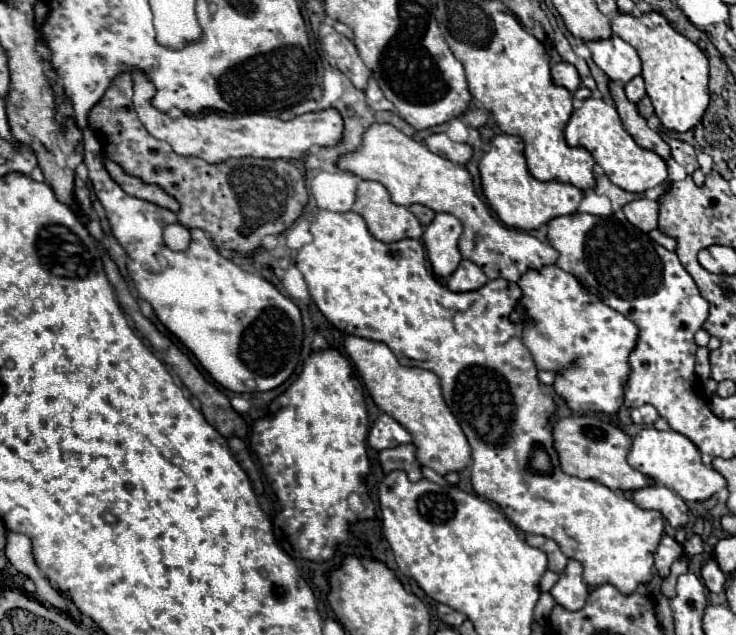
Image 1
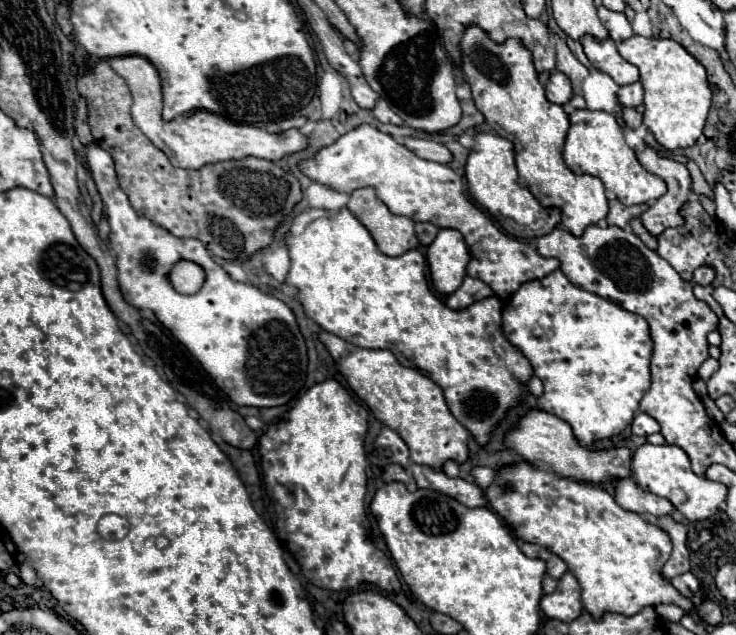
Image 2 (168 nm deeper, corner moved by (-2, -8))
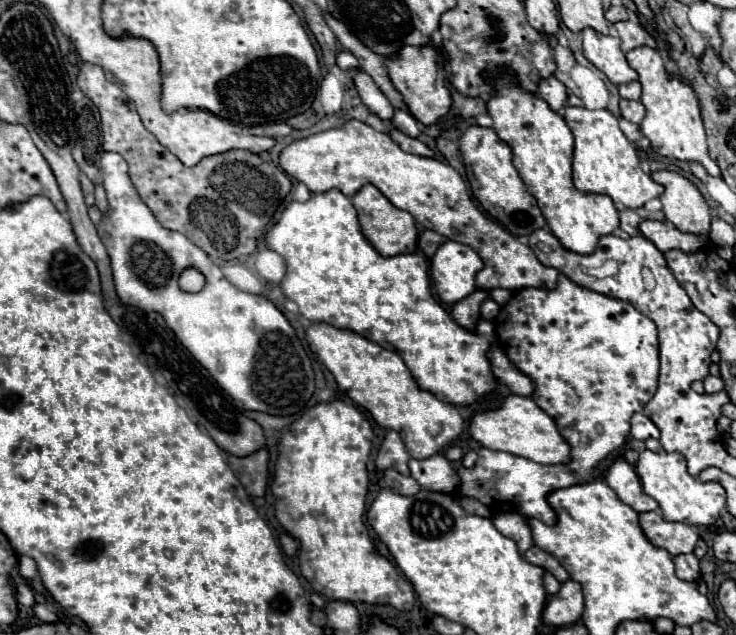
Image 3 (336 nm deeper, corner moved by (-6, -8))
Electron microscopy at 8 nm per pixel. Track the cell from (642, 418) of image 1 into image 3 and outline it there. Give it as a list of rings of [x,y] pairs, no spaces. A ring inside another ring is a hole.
[[[634,414],[632,416],[632,430],[630,430],[630,438],[636,440],[646,440],[646,438],[658,438],[660,432],[654,426],[654,422],[646,416],[646,414]]]

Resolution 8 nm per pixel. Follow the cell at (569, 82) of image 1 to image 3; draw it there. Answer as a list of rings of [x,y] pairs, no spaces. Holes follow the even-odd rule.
[[[550,76],[550,78],[540,80],[540,84],[538,84],[538,96],[540,96],[542,100],[546,100],[548,106],[550,106],[554,112],[560,112],[560,110],[566,106],[568,90],[566,90],[566,86],[564,86],[560,80],[556,80],[554,76]]]

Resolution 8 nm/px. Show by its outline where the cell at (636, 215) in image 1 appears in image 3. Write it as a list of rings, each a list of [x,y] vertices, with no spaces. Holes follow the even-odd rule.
[[[654,172],[652,180],[664,186],[660,200],[664,204],[662,210],[666,220],[680,232],[708,236],[712,214],[698,188],[676,172]]]

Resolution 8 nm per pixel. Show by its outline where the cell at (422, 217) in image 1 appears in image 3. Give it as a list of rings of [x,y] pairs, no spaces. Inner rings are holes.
[[[424,230],[420,234],[420,250],[424,252],[426,258],[432,258],[436,254],[436,250],[446,242],[446,238],[434,230]]]

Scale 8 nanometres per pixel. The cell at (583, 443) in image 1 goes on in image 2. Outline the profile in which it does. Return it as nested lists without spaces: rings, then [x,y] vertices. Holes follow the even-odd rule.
[[[532,410],[528,412],[522,420],[520,426],[514,432],[506,434],[506,444],[516,450],[524,460],[528,462],[540,462],[540,464],[548,464],[550,470],[554,470],[556,474],[564,476],[564,478],[574,478],[580,482],[592,482],[592,484],[606,484],[610,480],[620,480],[620,478],[630,478],[632,470],[630,470],[630,460],[632,460],[632,452],[628,448],[588,448],[582,446],[578,442],[578,438],[574,436],[572,428],[568,422],[560,420],[554,414],[548,414],[544,410]]]

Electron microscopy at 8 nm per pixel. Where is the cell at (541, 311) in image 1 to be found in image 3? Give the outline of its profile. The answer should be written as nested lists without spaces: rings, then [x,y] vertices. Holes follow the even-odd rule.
[[[564,274],[558,276],[558,286],[554,290],[538,290],[538,288],[526,288],[526,290],[520,290],[516,292],[510,302],[506,302],[500,310],[500,314],[496,316],[494,320],[494,328],[496,328],[496,336],[498,336],[498,344],[500,348],[506,352],[506,356],[510,358],[510,362],[522,372],[526,374],[532,382],[534,382],[534,392],[530,394],[530,398],[556,422],[562,438],[568,442],[570,446],[570,460],[566,464],[552,464],[552,466],[542,466],[542,464],[536,464],[528,458],[522,458],[522,456],[512,456],[508,452],[494,452],[494,450],[488,450],[488,448],[480,448],[478,450],[478,460],[472,468],[464,468],[460,466],[456,470],[458,478],[460,478],[460,486],[454,490],[454,496],[466,496],[466,498],[476,498],[480,500],[484,506],[488,506],[492,512],[516,512],[520,514],[524,520],[530,520],[530,518],[536,518],[536,520],[542,520],[544,524],[556,524],[556,514],[554,510],[550,508],[548,504],[548,496],[558,490],[558,488],[568,488],[568,486],[574,486],[574,484],[582,484],[582,482],[588,482],[592,478],[592,472],[594,468],[610,454],[614,452],[616,448],[620,448],[626,438],[630,436],[630,418],[632,414],[636,412],[644,412],[644,406],[650,402],[650,398],[654,396],[656,388],[658,388],[658,336],[656,336],[656,326],[650,318],[646,318],[644,314],[640,314],[630,302],[622,302],[622,300],[616,300],[616,298],[610,298],[610,296],[604,296],[600,292],[594,292],[594,290],[588,290],[576,282],[572,282],[570,278],[566,278]]]

